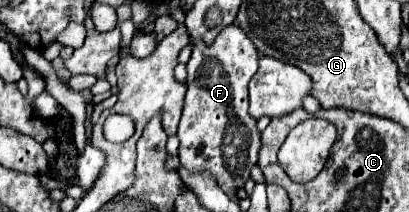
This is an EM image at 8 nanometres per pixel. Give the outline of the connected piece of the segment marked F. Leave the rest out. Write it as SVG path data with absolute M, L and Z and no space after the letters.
M232 24L226 26L214 42L196 42L196 46L192 46L192 56L186 68L188 92L182 110L182 120L178 126L180 164L192 172L208 170L216 174L216 180L224 192L236 192L236 188L240 188L250 176L250 168L256 164L260 150L260 132L256 130L256 120L248 114L248 82L258 70L258 50L248 40L244 30Z

